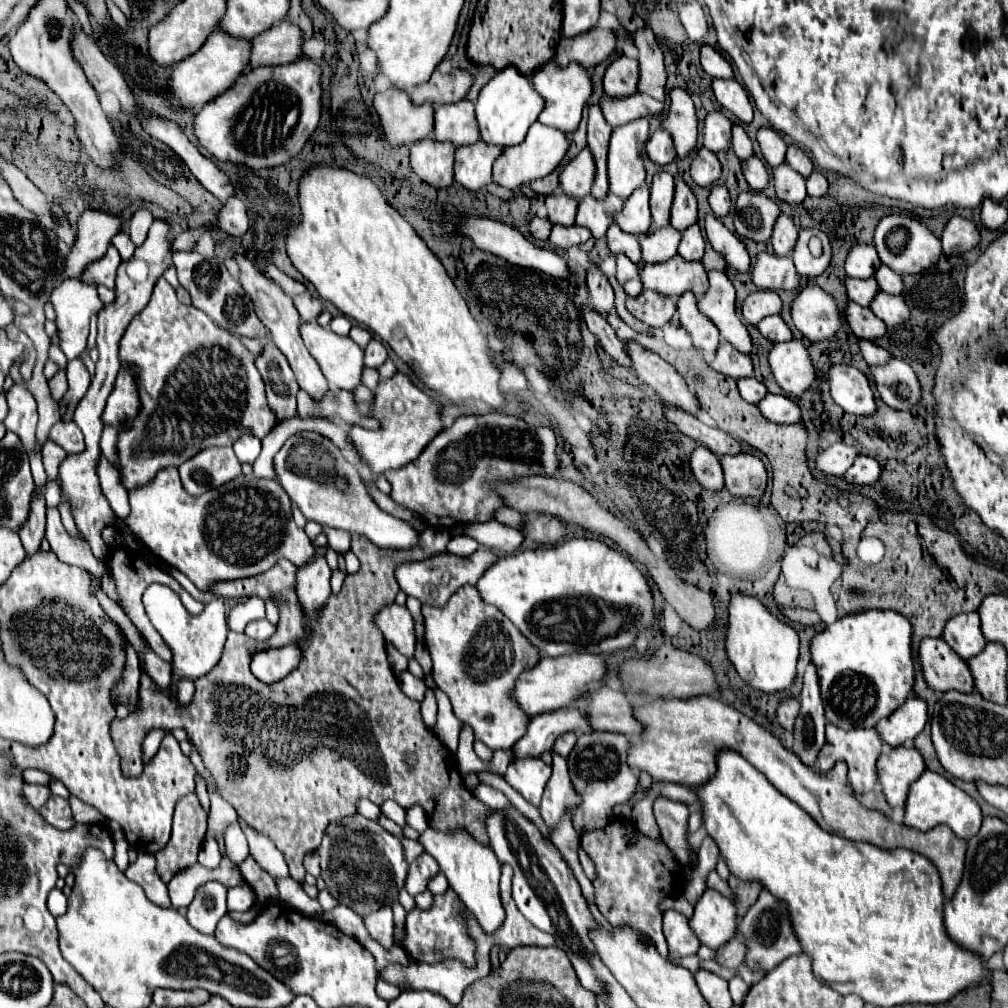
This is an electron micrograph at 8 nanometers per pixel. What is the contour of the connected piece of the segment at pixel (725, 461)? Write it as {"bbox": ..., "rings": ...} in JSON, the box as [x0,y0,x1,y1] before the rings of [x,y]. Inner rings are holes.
{"bbox":[720,454,766,498],"rings":[[[752,454],[722,456],[720,466],[724,470],[724,486],[734,496],[758,498],[766,490],[764,462]]]}

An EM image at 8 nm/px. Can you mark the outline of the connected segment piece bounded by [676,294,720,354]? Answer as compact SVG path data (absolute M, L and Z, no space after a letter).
M682 294L676 300L676 310L678 310L678 322L690 334L694 348L706 354L714 354L720 342L720 334L718 328L708 318L702 318L702 314L698 314L694 294Z

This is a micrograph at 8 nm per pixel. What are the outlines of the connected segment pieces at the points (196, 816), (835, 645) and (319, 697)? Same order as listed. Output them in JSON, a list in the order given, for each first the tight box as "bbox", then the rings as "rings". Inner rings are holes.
[{"bbox":[156,794,206,882],"rings":[[[188,794],[178,800],[174,812],[172,838],[156,854],[158,874],[164,882],[170,882],[172,876],[196,864],[198,846],[204,840],[206,830],[202,830],[202,806],[198,804],[197,794]]]},{"bbox":[810,610,914,730],"rings":[[[866,610],[846,614],[834,624],[818,632],[810,642],[810,658],[818,670],[820,692],[824,702],[826,720],[842,730],[852,728],[874,728],[878,720],[890,716],[906,698],[912,694],[914,664],[910,652],[912,626],[894,610]]]},{"bbox":[110,528,492,882],"rings":[[[428,528],[428,530],[424,530],[424,532],[420,534],[420,542],[418,542],[414,548],[408,548],[408,550],[386,550],[386,548],[374,546],[374,544],[372,544],[366,536],[362,536],[362,534],[352,534],[352,546],[350,546],[350,550],[356,552],[356,556],[358,556],[358,560],[360,560],[360,564],[362,564],[362,566],[360,566],[360,572],[358,572],[358,574],[352,574],[352,576],[346,576],[340,594],[332,594],[332,596],[328,598],[328,602],[324,604],[324,608],[318,612],[316,618],[308,618],[308,616],[302,614],[302,606],[300,606],[298,596],[296,596],[296,570],[298,570],[298,568],[296,568],[290,560],[278,560],[278,564],[276,564],[274,568],[270,568],[268,572],[264,572],[262,576],[258,574],[258,576],[254,576],[254,578],[244,578],[242,582],[218,582],[218,586],[214,588],[214,594],[222,594],[222,597],[226,599],[260,596],[260,598],[266,600],[266,598],[270,598],[270,596],[276,596],[276,598],[280,600],[280,622],[278,622],[278,626],[276,626],[276,634],[274,634],[274,638],[270,638],[270,640],[266,640],[266,642],[254,642],[254,640],[246,638],[246,634],[228,632],[228,640],[226,640],[226,646],[224,646],[224,652],[222,652],[222,658],[220,658],[218,666],[216,666],[210,674],[206,674],[206,676],[194,680],[196,692],[194,692],[194,698],[192,698],[192,702],[190,702],[188,706],[182,706],[182,704],[174,702],[174,698],[168,694],[168,692],[170,692],[168,688],[166,688],[166,690],[160,690],[160,688],[152,682],[152,678],[148,678],[148,674],[142,672],[142,686],[140,686],[142,706],[140,706],[140,710],[138,710],[136,714],[130,714],[130,716],[128,716],[126,720],[122,720],[122,722],[112,722],[112,724],[110,724],[110,726],[112,726],[112,728],[110,728],[112,740],[114,740],[116,750],[118,750],[118,754],[120,754],[122,774],[124,774],[124,776],[140,776],[140,774],[142,774],[142,746],[140,746],[140,744],[142,744],[142,740],[144,740],[144,736],[146,736],[148,730],[157,728],[165,729],[167,731],[171,731],[171,728],[182,728],[182,730],[186,730],[188,736],[190,736],[190,740],[192,740],[192,736],[194,736],[194,746],[196,746],[198,754],[202,756],[204,766],[212,772],[212,776],[214,776],[214,780],[216,780],[216,786],[218,786],[222,798],[228,800],[228,802],[234,806],[234,810],[238,812],[238,816],[240,816],[248,826],[252,826],[256,832],[268,836],[268,838],[276,844],[276,848],[282,852],[282,856],[284,856],[284,860],[286,860],[286,864],[288,864],[288,868],[290,868],[290,876],[292,876],[296,882],[302,882],[302,880],[304,880],[304,874],[306,874],[306,872],[304,872],[304,866],[302,866],[304,854],[306,854],[306,852],[312,852],[312,850],[316,850],[316,848],[320,846],[320,840],[322,840],[322,836],[324,836],[324,832],[326,832],[326,826],[328,826],[330,822],[340,822],[342,818],[356,814],[354,802],[356,802],[358,798],[368,798],[370,802],[374,802],[374,804],[378,804],[378,806],[380,806],[382,802],[386,802],[386,800],[396,800],[402,808],[412,808],[412,806],[418,804],[418,806],[424,808],[426,818],[428,818],[428,826],[430,826],[432,830],[436,830],[436,832],[466,830],[466,832],[468,832],[470,836],[474,836],[480,844],[488,846],[486,818],[490,816],[492,808],[488,808],[486,804],[482,804],[478,798],[474,798],[474,794],[472,794],[470,790],[464,788],[464,782],[462,782],[462,776],[460,776],[456,758],[454,758],[454,756],[450,758],[450,752],[446,750],[446,746],[442,746],[440,740],[424,726],[424,722],[422,722],[422,718],[420,718],[420,702],[410,700],[410,698],[404,696],[404,692],[400,690],[398,680],[396,680],[396,676],[392,674],[392,670],[390,670],[390,666],[388,666],[388,660],[386,660],[386,650],[384,650],[382,632],[380,632],[380,628],[378,628],[376,622],[374,622],[374,616],[376,616],[384,606],[392,604],[394,598],[396,598],[396,594],[398,594],[398,590],[400,590],[400,588],[398,588],[398,582],[396,582],[396,578],[394,578],[394,568],[400,566],[400,564],[406,562],[406,560],[424,560],[424,558],[428,558],[428,556],[444,554],[444,552],[446,552],[448,540],[450,540],[448,530]],[[288,644],[300,644],[300,646],[302,646],[302,658],[300,658],[298,668],[292,670],[292,672],[290,672],[284,680],[280,680],[280,682],[274,682],[274,684],[258,682],[258,680],[254,678],[254,674],[250,672],[250,660],[252,660],[252,656],[254,656],[256,652],[264,652],[264,650],[270,650],[270,648],[282,648],[282,646],[288,646]],[[294,686],[296,686],[296,690],[300,690],[300,692],[298,692],[296,696],[290,696],[290,694],[292,694],[290,690],[294,690]],[[410,754],[416,756],[414,768],[408,768],[408,764],[406,764],[406,758],[408,758]]]}]

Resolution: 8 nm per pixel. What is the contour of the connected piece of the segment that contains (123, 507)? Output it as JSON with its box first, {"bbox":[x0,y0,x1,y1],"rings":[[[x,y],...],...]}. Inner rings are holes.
{"bbox":[97,456,130,519],"rings":[[[103,456],[99,459],[97,474],[102,492],[106,496],[116,517],[120,519],[128,518],[130,514],[128,493],[122,485],[118,471],[107,459],[103,459]]]}

